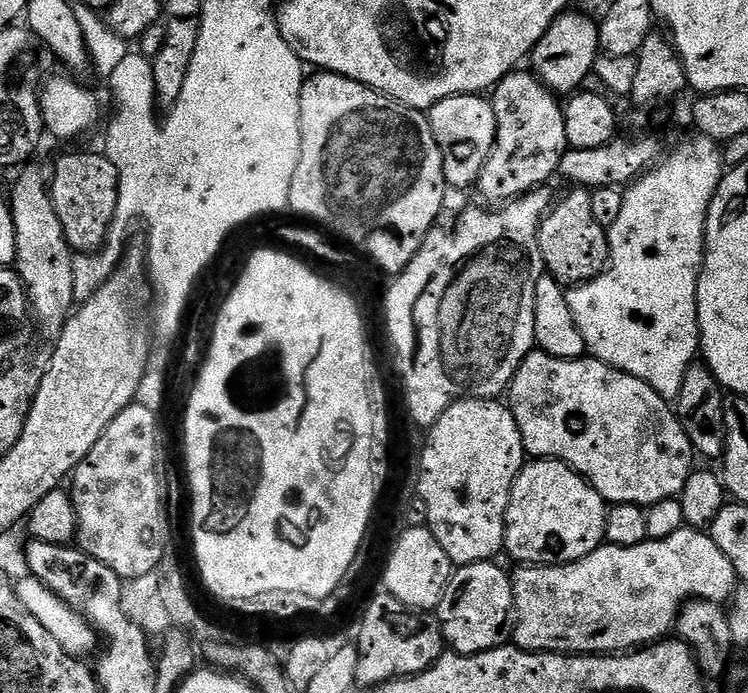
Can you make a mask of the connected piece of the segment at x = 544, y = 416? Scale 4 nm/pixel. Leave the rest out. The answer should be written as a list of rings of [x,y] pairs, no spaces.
[[[533,350],[512,379],[507,403],[518,422],[525,453],[532,458],[560,460],[587,480],[609,505],[647,506],[679,497],[686,478],[694,471],[694,453],[673,405],[638,378],[595,358],[563,360]]]

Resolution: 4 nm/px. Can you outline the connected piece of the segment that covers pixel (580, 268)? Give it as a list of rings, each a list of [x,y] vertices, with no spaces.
[[[579,186],[568,191],[572,192],[561,200],[559,197],[540,224],[540,249],[547,275],[565,286],[575,286],[588,283],[608,267],[608,234],[594,218],[590,207],[591,191]]]

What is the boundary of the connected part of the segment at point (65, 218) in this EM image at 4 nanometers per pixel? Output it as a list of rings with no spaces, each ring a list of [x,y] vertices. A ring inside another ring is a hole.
[[[99,151],[96,152],[68,152],[57,162],[52,176],[50,172],[50,191],[54,210],[58,214],[58,222],[62,222],[66,242],[76,254],[92,254],[103,248],[112,221],[117,219],[118,174],[112,161]]]

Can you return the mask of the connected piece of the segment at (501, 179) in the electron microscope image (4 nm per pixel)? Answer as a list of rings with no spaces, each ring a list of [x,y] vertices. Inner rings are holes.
[[[517,70],[503,76],[495,88],[491,89],[490,99],[497,115],[497,138],[474,188],[475,191],[480,191],[480,196],[484,199],[481,201],[485,205],[503,206],[519,196],[533,192],[535,188],[545,187],[549,183],[548,179],[559,173],[562,158],[569,149],[566,142],[566,118],[564,104],[556,101],[559,100],[557,93],[550,91],[531,70]]]

